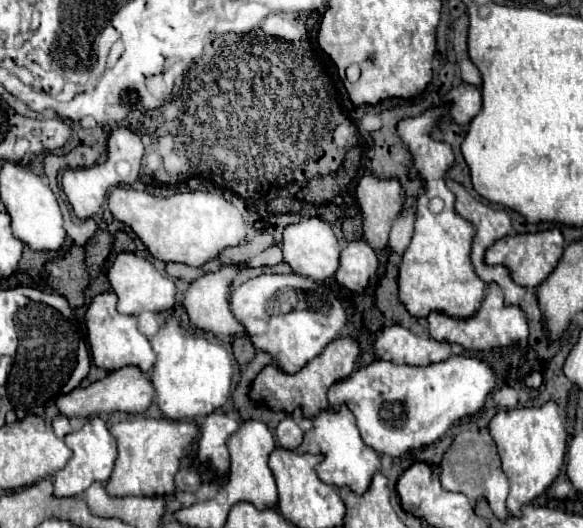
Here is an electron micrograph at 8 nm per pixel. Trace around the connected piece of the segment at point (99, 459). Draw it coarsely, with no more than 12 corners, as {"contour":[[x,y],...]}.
{"contour":[[105,420],[67,434],[73,450],[53,476],[57,498],[107,482],[117,444]]}

